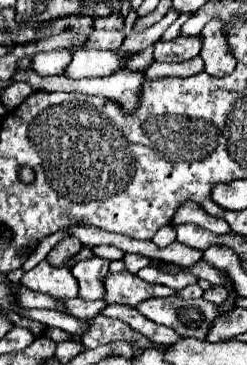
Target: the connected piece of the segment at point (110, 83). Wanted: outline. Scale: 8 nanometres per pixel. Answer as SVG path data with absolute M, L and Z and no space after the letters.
M123 69L111 77L93 79L69 79L69 77L39 77L35 71L19 71L17 81L25 81L33 91L75 91L85 95L99 95L109 101L117 101L125 115L137 111L141 105L141 87L145 83L145 73L133 73Z

